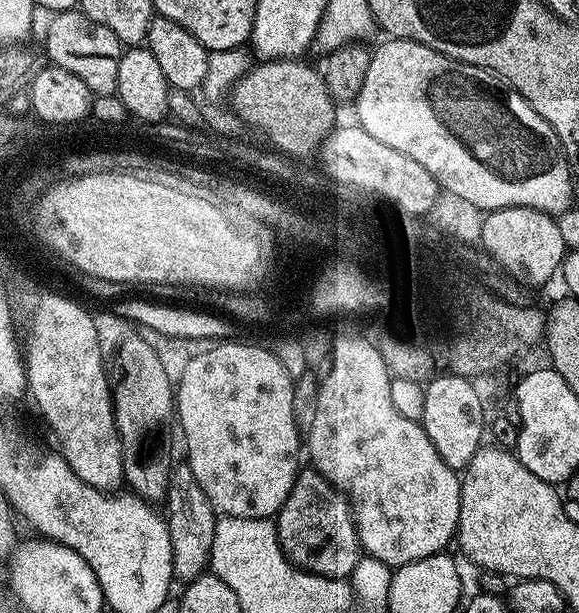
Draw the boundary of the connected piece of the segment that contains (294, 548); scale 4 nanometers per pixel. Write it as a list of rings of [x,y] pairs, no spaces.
[[[304,466],[297,471],[294,486],[276,513],[274,523],[280,548],[296,567],[331,580],[351,577],[362,555],[360,540],[356,537],[356,521],[352,519],[352,507],[348,499],[315,468]]]

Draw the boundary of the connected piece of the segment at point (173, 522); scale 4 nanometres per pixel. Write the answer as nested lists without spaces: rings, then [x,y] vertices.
[[[186,462],[177,463],[172,469],[166,507],[168,507],[166,519],[170,534],[170,546],[172,547],[173,577],[177,581],[193,581],[196,577],[205,574],[212,559],[214,530],[218,513],[212,507],[210,498],[206,498],[202,486],[198,486],[198,482]]]

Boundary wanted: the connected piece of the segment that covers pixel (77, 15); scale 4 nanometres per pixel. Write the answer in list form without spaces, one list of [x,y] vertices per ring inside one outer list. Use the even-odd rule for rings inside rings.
[[[79,10],[55,13],[51,20],[48,37],[44,40],[44,48],[52,59],[49,61],[57,68],[70,70],[70,74],[78,74],[78,78],[82,78],[82,82],[86,82],[92,91],[93,97],[116,95],[122,45],[114,30],[106,30],[106,26],[94,22]]]

